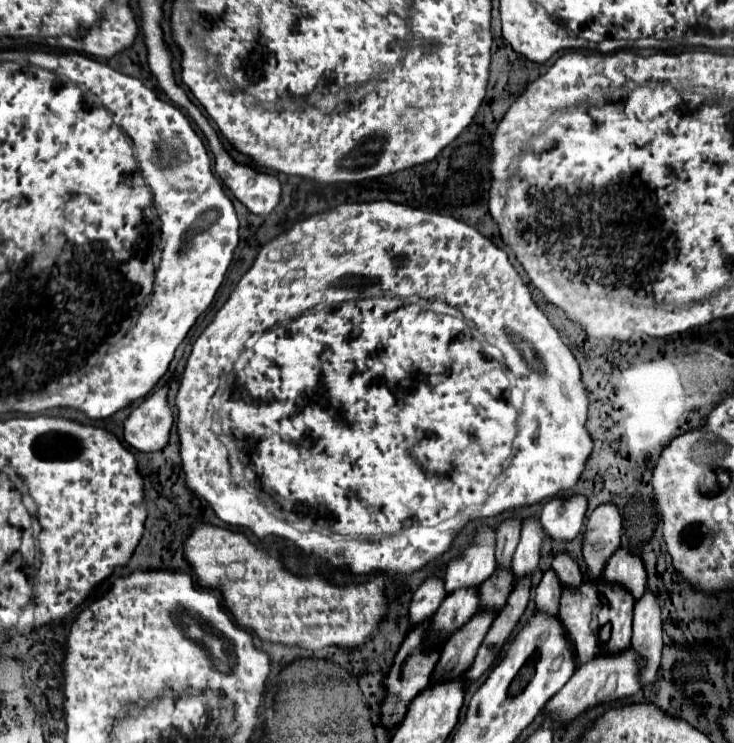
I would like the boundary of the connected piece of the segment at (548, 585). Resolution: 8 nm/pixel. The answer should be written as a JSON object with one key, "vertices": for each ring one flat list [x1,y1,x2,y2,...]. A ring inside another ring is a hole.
{"vertices":[[547,569,547,573,543,573,541,583,537,585,537,607,549,613,557,613,559,611,559,595,561,595,561,583,557,579,557,573,553,569]]}

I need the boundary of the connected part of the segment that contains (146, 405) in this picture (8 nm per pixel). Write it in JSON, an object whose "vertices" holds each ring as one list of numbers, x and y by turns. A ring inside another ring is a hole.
{"vertices":[[167,385,157,389,125,419,125,441,137,451,161,451,169,443,175,419,167,405,167,391]]}

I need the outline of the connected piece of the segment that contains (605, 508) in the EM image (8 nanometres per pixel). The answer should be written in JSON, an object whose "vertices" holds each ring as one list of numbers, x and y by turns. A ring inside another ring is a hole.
{"vertices":[[603,503,589,515,583,535,583,559,587,563,585,581,593,581,593,577,601,575,605,561,621,545,621,533,623,525,615,503]]}

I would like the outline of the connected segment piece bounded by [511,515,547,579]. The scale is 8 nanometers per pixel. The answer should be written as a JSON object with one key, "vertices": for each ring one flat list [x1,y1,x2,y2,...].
{"vertices":[[531,515,523,521,523,529,521,529,521,541,515,549,515,555,513,555,513,563,511,563,511,569,515,573,515,579,517,577,523,577,527,573,533,573,537,563,539,563,539,551,541,551,541,545,545,541,545,529,539,521,539,515]]}

